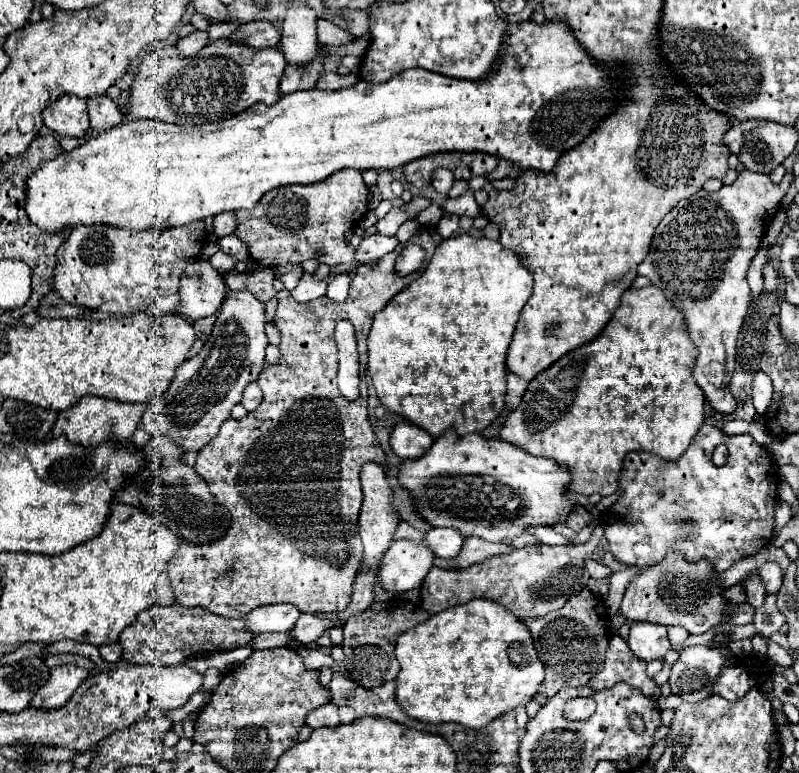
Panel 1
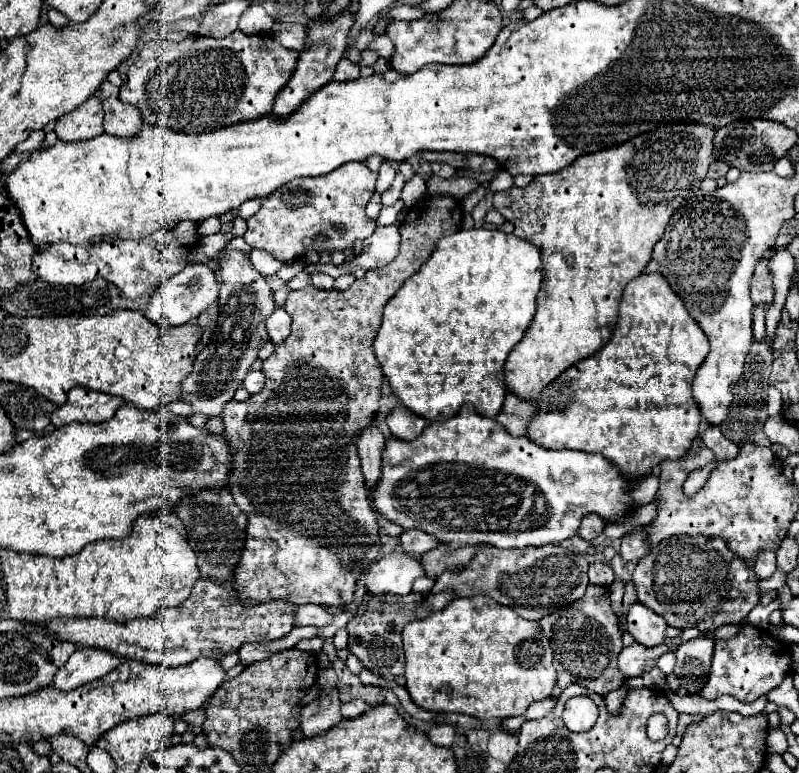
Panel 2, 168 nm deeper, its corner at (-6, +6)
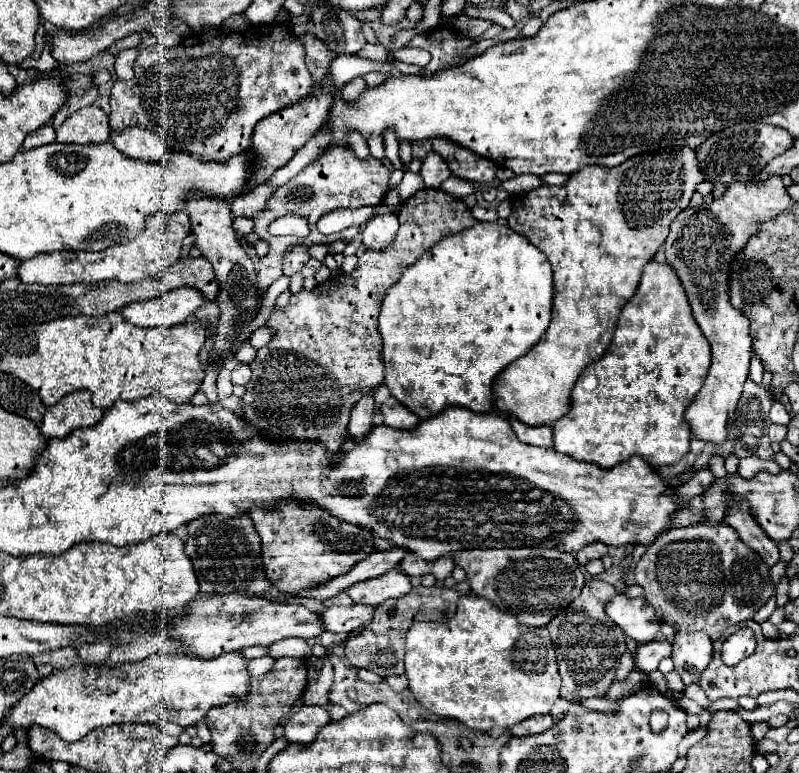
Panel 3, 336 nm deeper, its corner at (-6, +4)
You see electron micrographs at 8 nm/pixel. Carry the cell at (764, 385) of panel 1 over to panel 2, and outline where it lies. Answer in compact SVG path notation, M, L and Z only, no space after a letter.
M770 387L768 389L768 413L778 415L780 411L782 411L782 397L776 387Z

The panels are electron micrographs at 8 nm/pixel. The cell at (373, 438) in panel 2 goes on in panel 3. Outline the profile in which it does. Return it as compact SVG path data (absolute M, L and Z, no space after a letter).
M366 397L360 399L354 407L354 411L350 413L350 423L348 423L348 433L354 439L364 439L368 437L368 433L374 429L374 399Z

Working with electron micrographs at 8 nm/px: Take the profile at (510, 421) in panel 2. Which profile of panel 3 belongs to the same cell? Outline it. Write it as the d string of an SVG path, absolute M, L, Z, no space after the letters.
M508 417L512 423L512 429L516 431L518 439L528 445L538 445L538 447L552 447L552 427L550 425L540 425L540 427L530 427L522 423L516 417Z

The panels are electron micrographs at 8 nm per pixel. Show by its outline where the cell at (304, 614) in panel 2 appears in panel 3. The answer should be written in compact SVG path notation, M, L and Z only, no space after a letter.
M352 605L352 607L328 607L320 617L326 631L332 633L350 633L358 627L370 623L374 607Z

